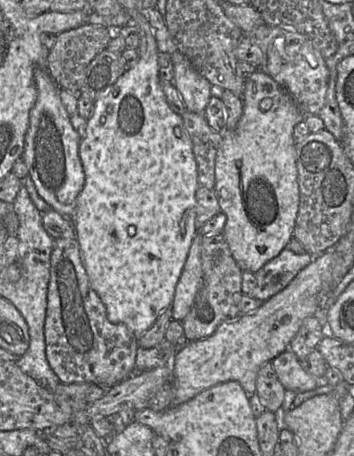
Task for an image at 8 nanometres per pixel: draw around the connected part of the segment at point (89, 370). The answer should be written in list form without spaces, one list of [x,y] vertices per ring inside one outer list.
[[[77,238],[54,240],[45,319],[46,357],[62,383],[91,383],[110,389],[134,374],[138,337],[124,324],[111,323],[90,285]]]

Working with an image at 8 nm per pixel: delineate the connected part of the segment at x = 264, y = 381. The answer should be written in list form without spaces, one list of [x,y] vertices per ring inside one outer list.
[[[272,362],[265,363],[258,372],[256,393],[262,400],[266,410],[273,413],[280,411],[286,389],[279,381]]]

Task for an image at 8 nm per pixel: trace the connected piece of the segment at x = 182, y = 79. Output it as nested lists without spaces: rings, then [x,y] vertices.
[[[176,50],[170,56],[174,66],[173,85],[178,90],[187,111],[203,113],[212,97],[212,84],[196,71],[181,52]]]

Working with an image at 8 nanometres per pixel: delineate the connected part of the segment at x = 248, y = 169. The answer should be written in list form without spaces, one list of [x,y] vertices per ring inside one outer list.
[[[262,70],[245,80],[242,102],[243,113],[237,126],[223,132],[215,160],[214,191],[227,218],[223,234],[232,257],[242,271],[256,273],[279,255],[293,237],[300,200],[293,130],[305,117],[290,94]]]

